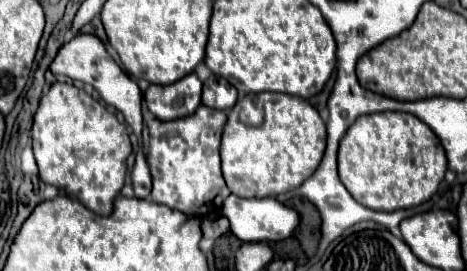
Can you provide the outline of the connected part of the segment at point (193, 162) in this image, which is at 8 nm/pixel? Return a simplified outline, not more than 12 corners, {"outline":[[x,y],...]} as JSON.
{"outline":[[227,114],[147,122],[151,202],[207,216],[229,196]]}

